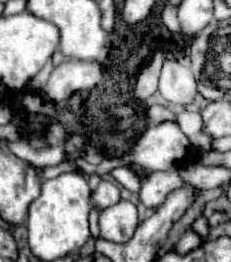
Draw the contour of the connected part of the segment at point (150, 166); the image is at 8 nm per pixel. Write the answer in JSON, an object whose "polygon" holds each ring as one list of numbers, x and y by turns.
{"polygon":[[163,122,163,124,157,124,157,126,149,126,141,134,141,138,137,140,137,144,129,152,125,152,123,156,119,156,119,158,103,158,103,162,99,165,89,164,82,158,74,159,70,154,67,154,65,160,76,162,79,167,83,167,81,169,88,175,91,175,91,172,97,172,99,176,105,176,113,168,119,168,119,166,121,168,129,168,129,170,133,170,137,174,151,174,151,172,159,172,159,170,173,170,173,168,177,168,181,164,181,160,185,156,189,156,191,148,193,146,191,146,189,138,181,132,181,128,179,128,177,122]]}

